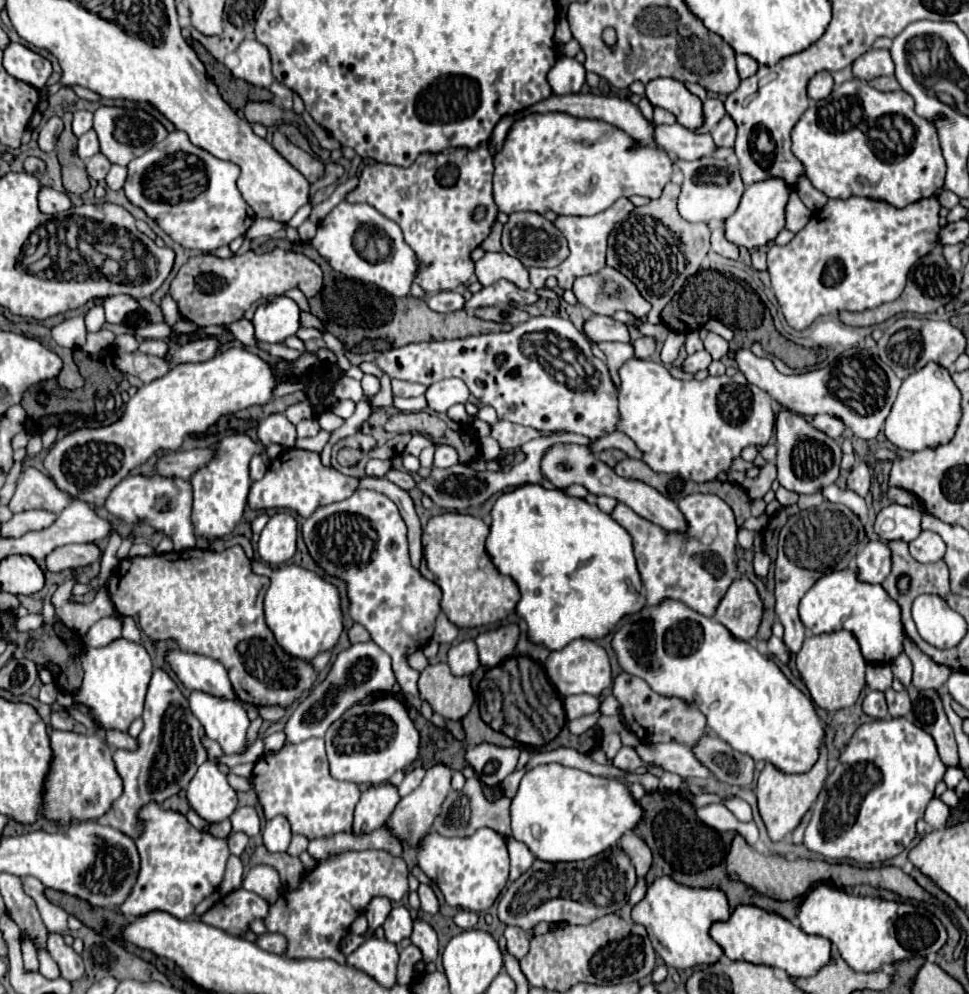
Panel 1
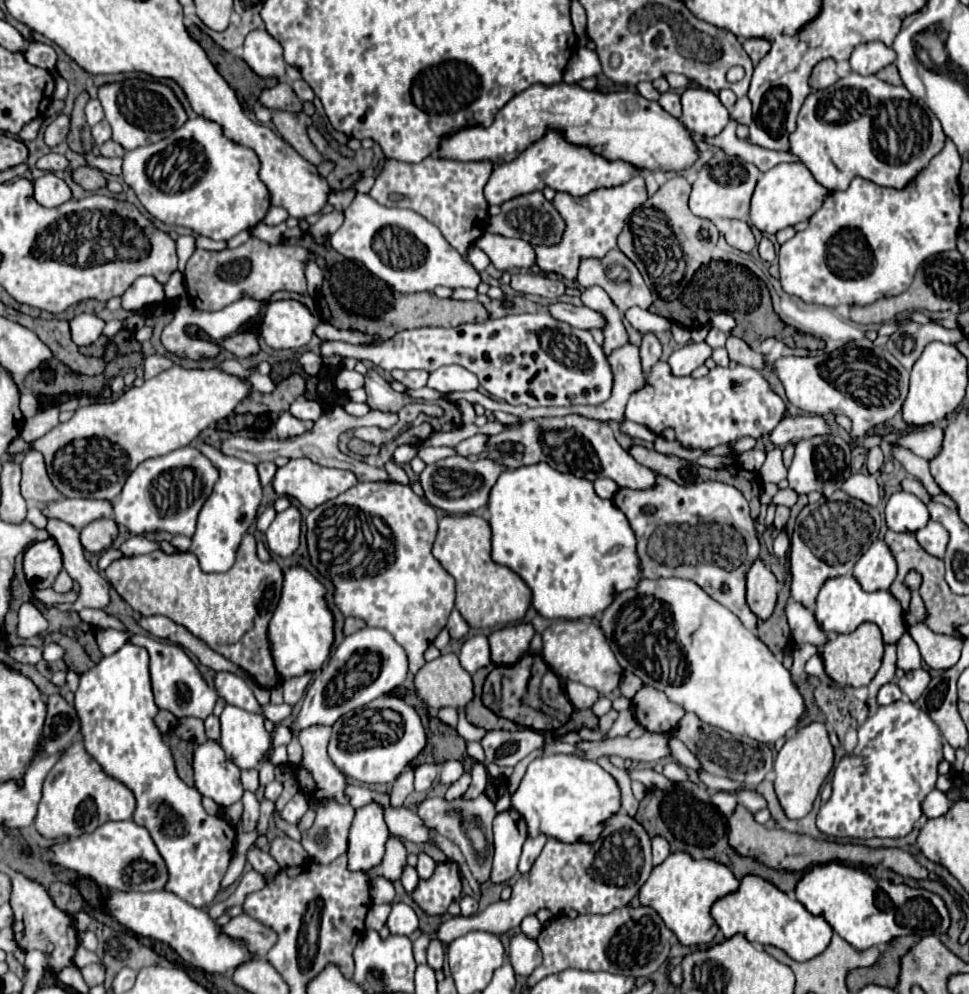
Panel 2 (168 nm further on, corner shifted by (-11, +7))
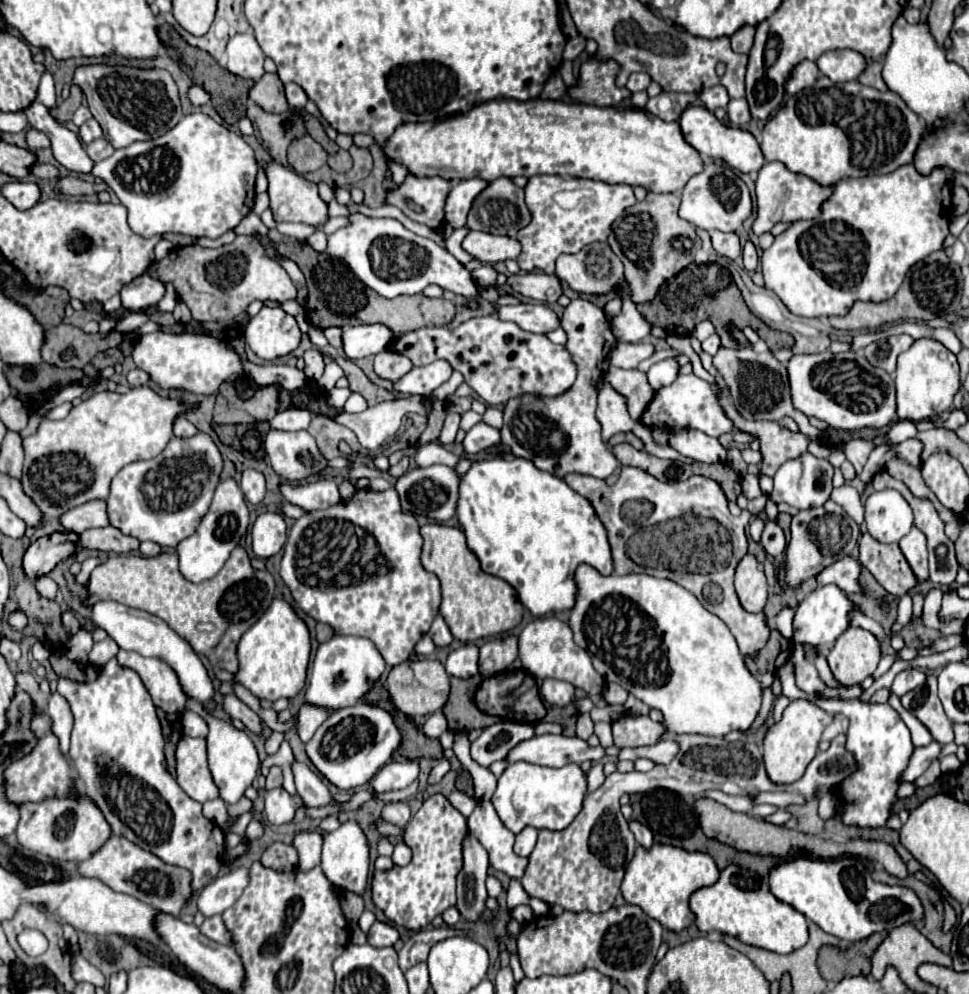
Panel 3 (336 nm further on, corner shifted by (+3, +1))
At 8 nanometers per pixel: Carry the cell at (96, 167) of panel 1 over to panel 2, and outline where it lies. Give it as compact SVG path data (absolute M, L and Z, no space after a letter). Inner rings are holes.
M109 139L107 143L103 143L103 147L99 147L99 153L105 155L105 157L123 157L125 149L119 143L115 143L115 141Z

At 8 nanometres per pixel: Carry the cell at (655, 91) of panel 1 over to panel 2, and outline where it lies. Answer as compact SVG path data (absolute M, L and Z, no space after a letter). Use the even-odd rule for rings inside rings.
M689 87L681 93L683 125L695 135L715 137L729 121L729 111L719 103L719 97L701 87Z

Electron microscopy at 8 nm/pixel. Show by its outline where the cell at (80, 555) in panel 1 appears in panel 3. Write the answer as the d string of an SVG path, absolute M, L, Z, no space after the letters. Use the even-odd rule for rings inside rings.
M111 525L99 527L99 529L87 529L79 535L77 545L81 549L91 551L113 551L113 553L129 553L139 549L139 541L133 537L125 537L119 529L113 529Z

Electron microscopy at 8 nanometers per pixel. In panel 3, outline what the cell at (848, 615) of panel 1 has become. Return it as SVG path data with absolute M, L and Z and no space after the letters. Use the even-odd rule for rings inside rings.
M821 585L817 587L803 603L797 605L795 611L795 641L801 645L829 645L833 643L847 627L849 627L849 613L859 611L859 607L841 591L837 585Z

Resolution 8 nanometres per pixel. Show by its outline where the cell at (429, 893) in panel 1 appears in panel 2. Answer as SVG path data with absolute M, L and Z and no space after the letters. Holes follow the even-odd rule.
M419 853L417 855L417 873L421 879L429 879L433 875L433 869L435 869L435 861L427 855L427 853Z

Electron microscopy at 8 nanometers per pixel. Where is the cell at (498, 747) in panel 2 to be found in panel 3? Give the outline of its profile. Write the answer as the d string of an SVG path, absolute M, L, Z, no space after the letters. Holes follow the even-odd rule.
M499 721L483 729L483 733L471 743L471 757L481 767L491 767L491 763L505 759L515 745L531 737L535 737L535 729L531 725L517 721Z

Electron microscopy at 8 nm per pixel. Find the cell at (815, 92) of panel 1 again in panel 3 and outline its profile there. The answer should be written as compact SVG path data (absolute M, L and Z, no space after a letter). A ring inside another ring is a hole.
M801 61L799 65L793 67L791 77L785 83L785 91L787 91L787 95L795 95L803 89L813 87L817 79L819 79L819 67L813 61Z

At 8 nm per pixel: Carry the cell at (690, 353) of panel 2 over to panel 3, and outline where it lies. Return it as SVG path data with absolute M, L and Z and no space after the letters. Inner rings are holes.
M663 359L659 363L655 363L649 371L647 371L647 377L649 377L649 385L657 391L665 385L671 385L679 375L679 363L675 359Z

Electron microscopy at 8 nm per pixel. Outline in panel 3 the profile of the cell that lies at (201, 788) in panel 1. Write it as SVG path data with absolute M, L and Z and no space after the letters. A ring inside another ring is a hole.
M183 737L177 745L177 783L195 801L205 803L219 797L219 789L207 767L205 739Z

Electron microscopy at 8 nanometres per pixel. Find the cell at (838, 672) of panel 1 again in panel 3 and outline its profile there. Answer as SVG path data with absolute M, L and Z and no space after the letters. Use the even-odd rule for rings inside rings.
M849 627L827 655L833 677L841 685L857 685L873 675L881 657L879 641L861 627Z

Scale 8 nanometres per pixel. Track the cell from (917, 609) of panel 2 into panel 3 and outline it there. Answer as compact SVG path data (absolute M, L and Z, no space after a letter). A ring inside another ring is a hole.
M851 555L843 557L841 561L833 563L827 569L823 569L817 575L817 579L823 585L835 583L845 593L863 593L863 587L861 587L861 563L859 563L857 557L851 557Z

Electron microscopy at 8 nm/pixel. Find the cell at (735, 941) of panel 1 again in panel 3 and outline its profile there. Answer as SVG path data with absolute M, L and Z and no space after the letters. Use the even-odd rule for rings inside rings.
M729 865L727 869L723 869L717 885L711 885L711 887L705 887L705 889L699 889L697 893L693 893L691 911L697 917L695 925L699 927L699 931L703 931L703 933L717 931L723 935L731 935L747 945L761 947L761 949L767 949L767 951L773 951L779 955L789 955L809 941L807 919L801 913L797 913L791 905L777 901L777 897L769 891L769 885L761 877L757 877L757 873L753 873L749 869L741 869L737 865Z

